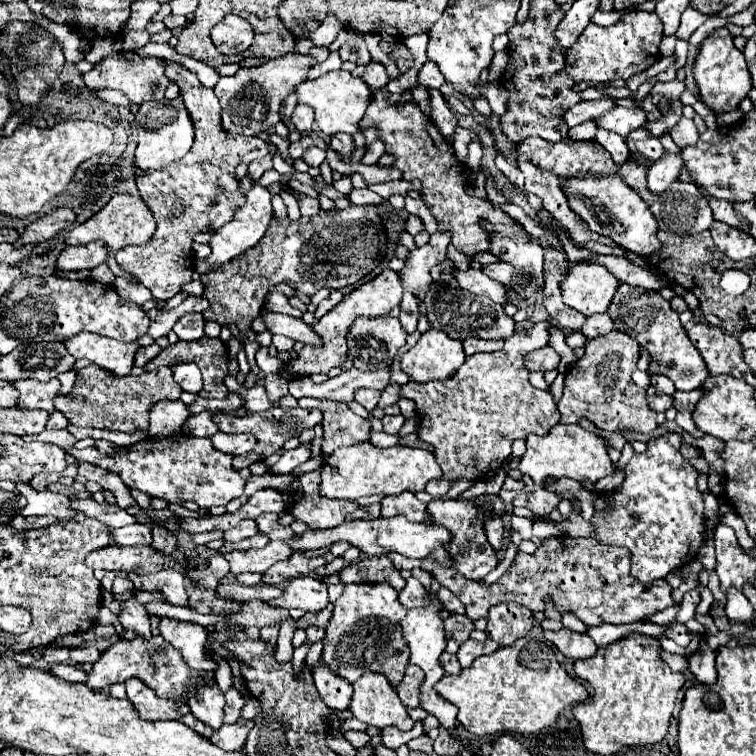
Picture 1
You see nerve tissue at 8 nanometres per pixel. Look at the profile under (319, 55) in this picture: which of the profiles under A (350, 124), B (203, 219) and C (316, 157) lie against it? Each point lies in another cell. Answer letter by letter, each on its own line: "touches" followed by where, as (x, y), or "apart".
A: touches (297, 84)
B: touches (223, 125)
C: apart

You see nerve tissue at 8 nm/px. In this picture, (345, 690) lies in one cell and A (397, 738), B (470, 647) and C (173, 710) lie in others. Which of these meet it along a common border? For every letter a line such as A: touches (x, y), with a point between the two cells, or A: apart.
A: apart
B: apart
C: apart

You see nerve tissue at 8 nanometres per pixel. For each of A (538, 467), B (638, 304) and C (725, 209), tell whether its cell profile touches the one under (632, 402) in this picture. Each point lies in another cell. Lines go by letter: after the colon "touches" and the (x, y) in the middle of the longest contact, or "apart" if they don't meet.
A: touches (568, 423)
B: touches (629, 335)
C: apart

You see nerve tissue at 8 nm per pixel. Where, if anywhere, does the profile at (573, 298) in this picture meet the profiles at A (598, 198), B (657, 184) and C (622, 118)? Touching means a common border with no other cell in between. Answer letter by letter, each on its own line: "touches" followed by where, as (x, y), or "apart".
A: apart
B: apart
C: apart

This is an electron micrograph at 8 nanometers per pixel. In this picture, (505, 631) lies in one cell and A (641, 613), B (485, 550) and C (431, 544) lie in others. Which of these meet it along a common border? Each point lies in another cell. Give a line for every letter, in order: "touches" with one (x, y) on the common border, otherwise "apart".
A: touches (509, 601)
B: apart
C: apart

